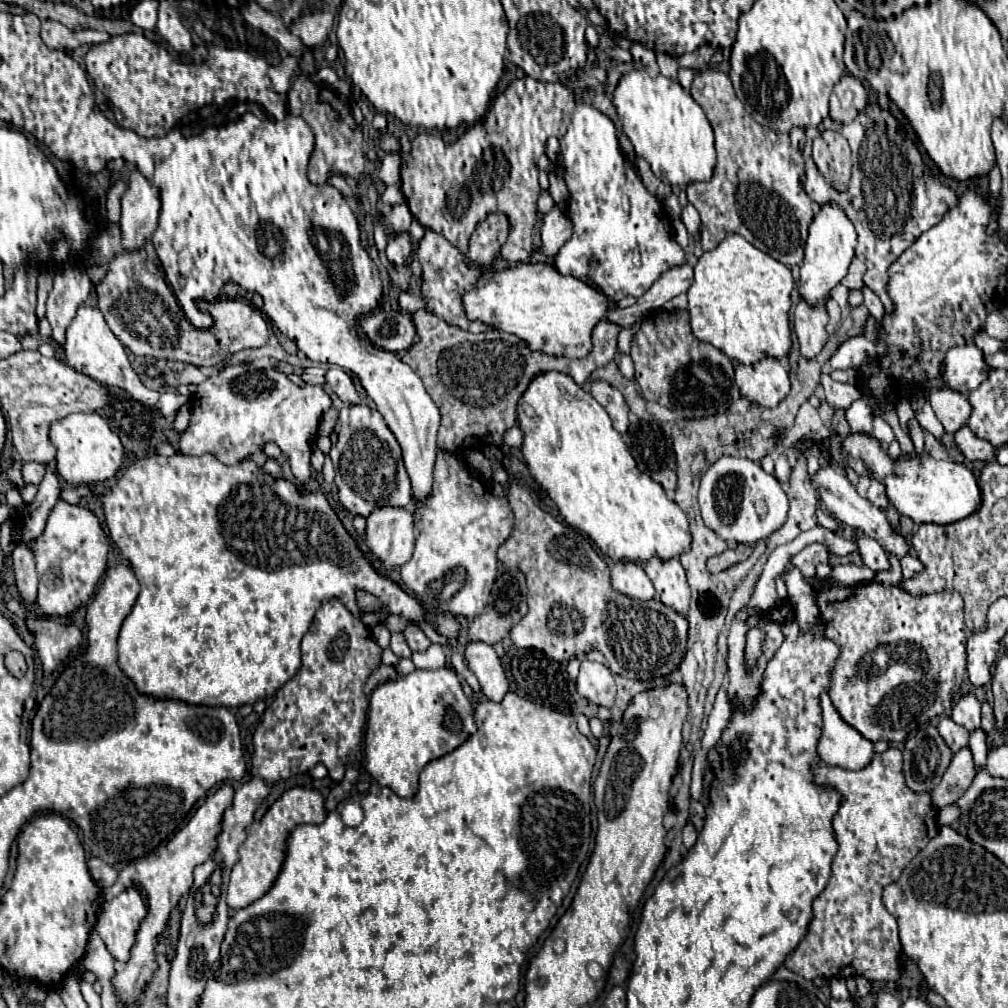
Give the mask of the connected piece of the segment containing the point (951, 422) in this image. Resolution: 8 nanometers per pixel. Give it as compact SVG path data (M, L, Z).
M950 388L944 390L932 390L930 392L930 404L936 414L936 418L942 422L944 430L954 434L958 432L966 420L970 418L970 402L966 400L966 394L954 392Z

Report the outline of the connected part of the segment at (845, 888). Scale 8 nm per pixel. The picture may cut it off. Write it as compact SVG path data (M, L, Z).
M892 746L890 750L876 754L872 764L860 770L828 768L818 762L814 768L818 784L830 784L842 794L842 806L834 816L834 832L838 838L838 852L832 862L832 876L826 890L814 900L814 920L810 922L808 934L800 946L784 960L784 966L806 980L816 976L822 978L870 978L884 982L892 992L896 992L896 982L900 980L900 954L902 944L898 938L896 918L882 904L882 890L888 882L898 880L902 870L910 860L938 834L938 808L932 804L930 792L910 792L902 780L902 750Z

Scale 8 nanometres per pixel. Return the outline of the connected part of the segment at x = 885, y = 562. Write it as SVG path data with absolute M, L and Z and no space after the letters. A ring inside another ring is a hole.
M860 536L860 538L856 538L856 542L858 542L858 548L860 548L860 556L864 558L864 564L870 570L890 570L892 568L884 548L874 538Z

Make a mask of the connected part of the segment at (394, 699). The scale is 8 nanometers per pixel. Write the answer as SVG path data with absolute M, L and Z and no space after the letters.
M452 668L438 670L414 670L408 676L400 676L386 684L380 684L370 696L368 708L368 728L364 738L366 752L366 770L380 784L394 790L400 798L412 798L416 794L414 784L418 784L418 772L434 758L444 756L446 752L458 748L474 730L472 704L466 698L460 680Z

